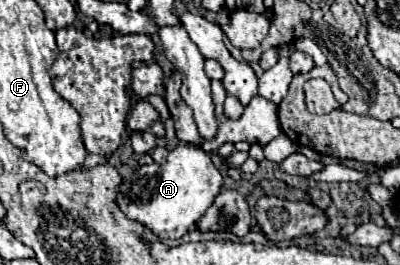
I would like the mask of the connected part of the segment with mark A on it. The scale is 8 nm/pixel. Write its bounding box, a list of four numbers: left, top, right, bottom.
[117,143,223,239]

